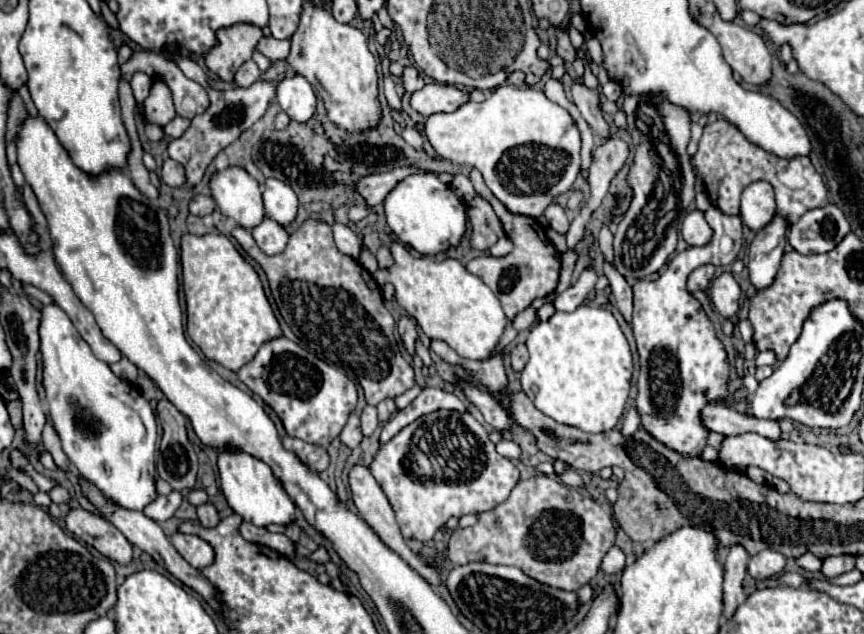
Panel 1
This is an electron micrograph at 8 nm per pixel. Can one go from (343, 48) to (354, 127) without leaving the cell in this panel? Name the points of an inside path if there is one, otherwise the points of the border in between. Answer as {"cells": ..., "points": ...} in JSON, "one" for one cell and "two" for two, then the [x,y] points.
{"cells":"one","points":[[346,96]]}

